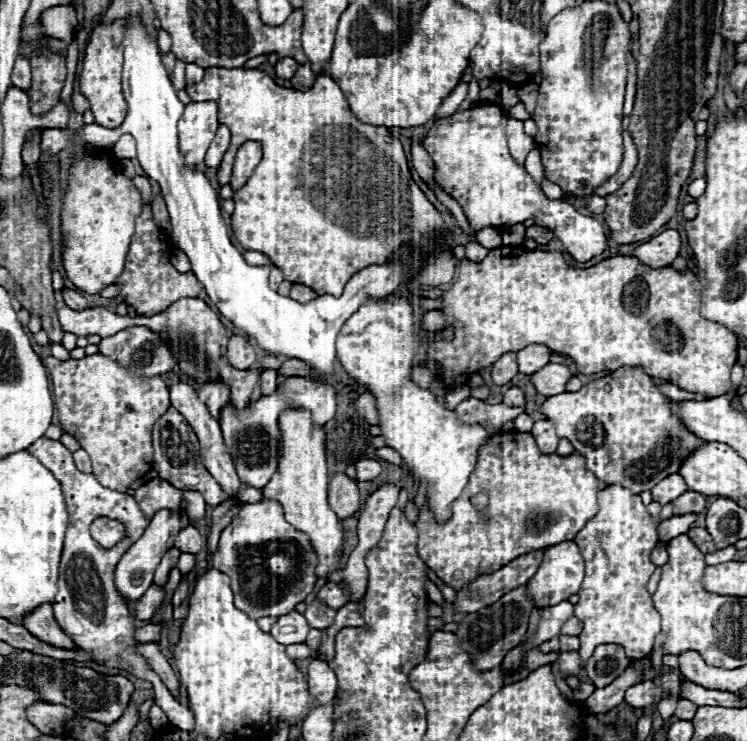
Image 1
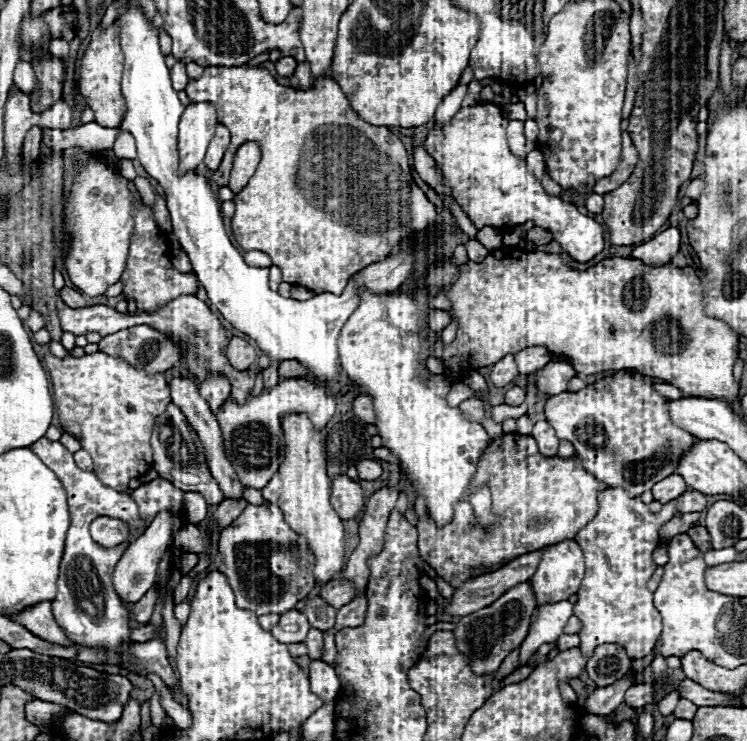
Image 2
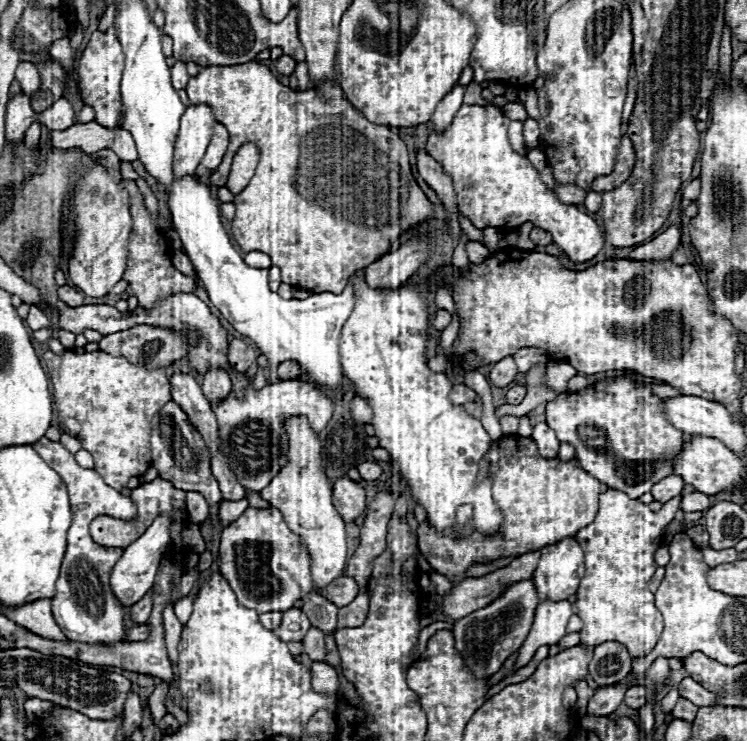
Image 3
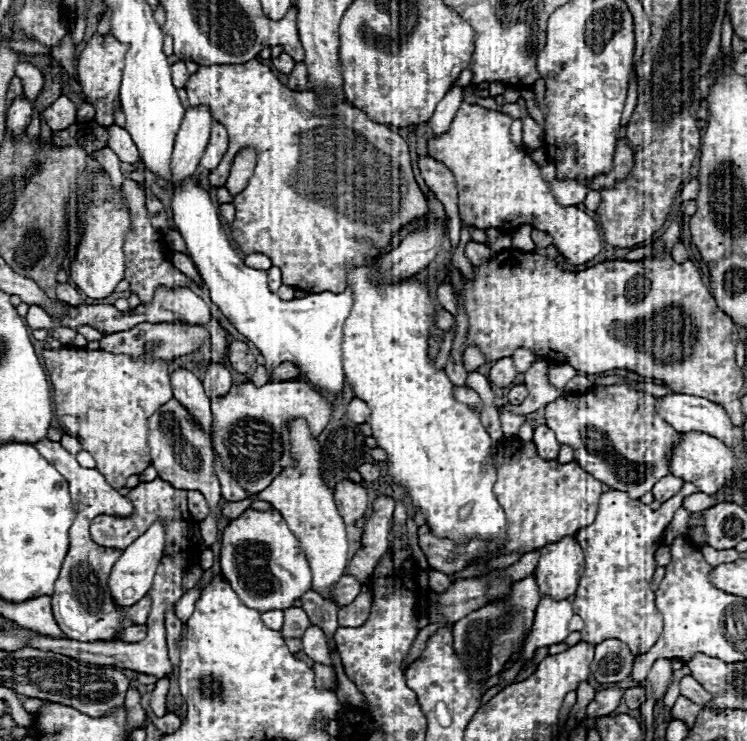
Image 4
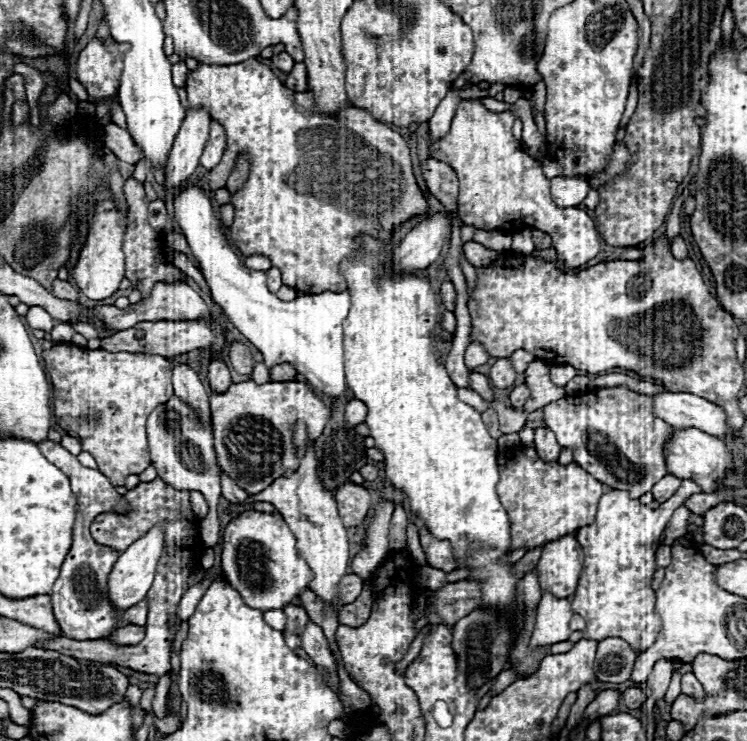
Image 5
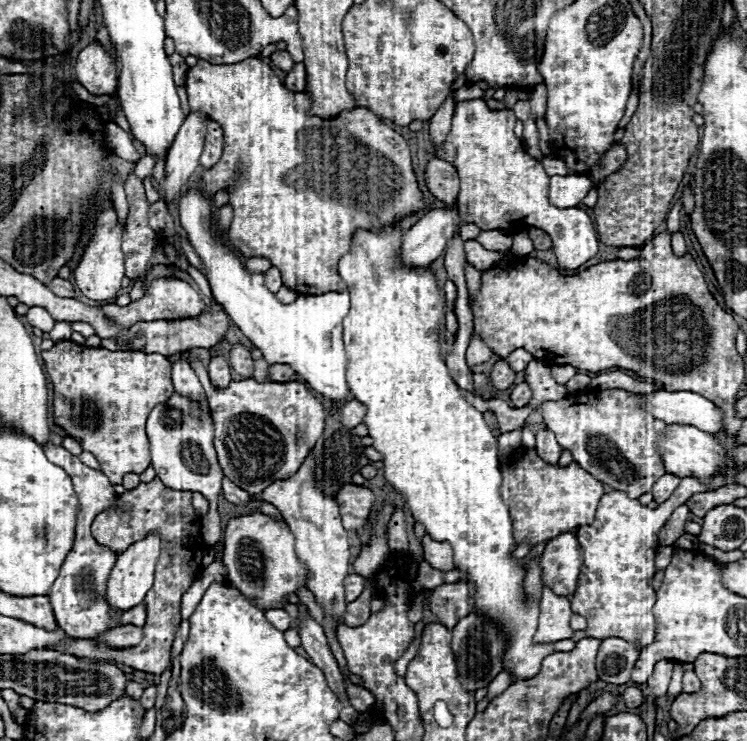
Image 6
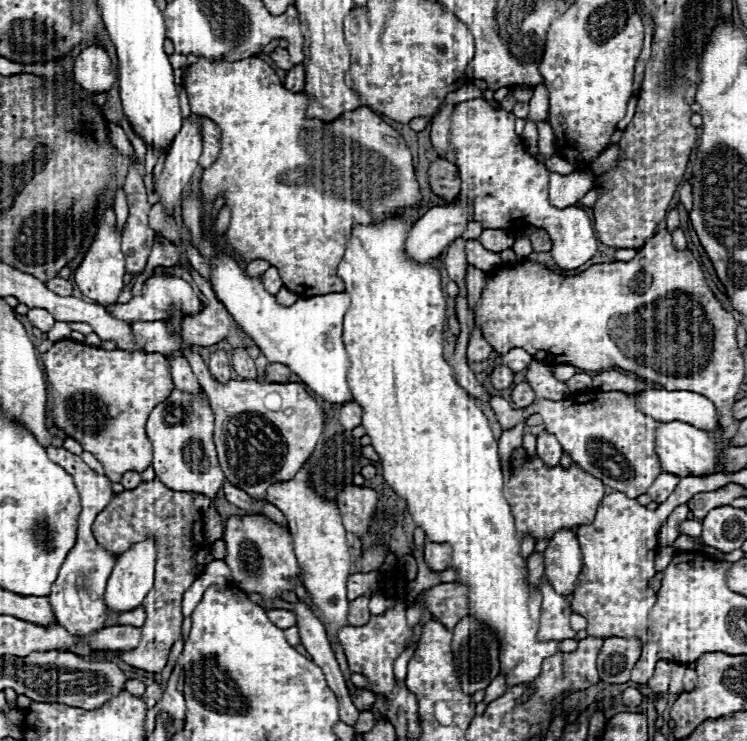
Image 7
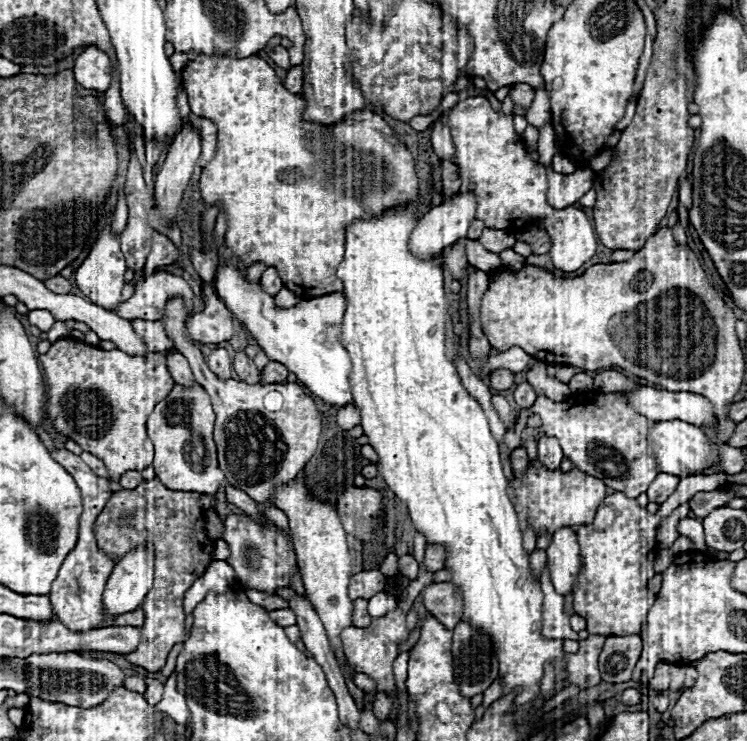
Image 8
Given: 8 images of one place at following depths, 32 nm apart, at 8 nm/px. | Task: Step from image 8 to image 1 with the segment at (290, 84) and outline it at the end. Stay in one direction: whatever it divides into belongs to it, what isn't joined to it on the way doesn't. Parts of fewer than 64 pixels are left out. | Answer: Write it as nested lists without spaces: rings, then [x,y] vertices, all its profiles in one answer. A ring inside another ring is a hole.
[[[310,62],[300,64],[300,68],[296,70],[296,74],[290,78],[292,88],[296,88],[296,90],[308,90],[314,84],[314,80],[316,80],[316,74],[312,74]]]

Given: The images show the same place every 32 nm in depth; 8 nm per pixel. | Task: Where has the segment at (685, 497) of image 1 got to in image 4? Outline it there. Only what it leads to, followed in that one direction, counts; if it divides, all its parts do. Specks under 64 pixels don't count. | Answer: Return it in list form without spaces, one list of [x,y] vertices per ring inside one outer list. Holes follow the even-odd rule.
[[[696,492],[696,494],[690,494],[690,496],[684,500],[684,504],[682,504],[682,506],[684,506],[688,512],[704,512],[704,510],[708,510],[708,508],[716,506],[716,504],[718,504],[716,494]]]

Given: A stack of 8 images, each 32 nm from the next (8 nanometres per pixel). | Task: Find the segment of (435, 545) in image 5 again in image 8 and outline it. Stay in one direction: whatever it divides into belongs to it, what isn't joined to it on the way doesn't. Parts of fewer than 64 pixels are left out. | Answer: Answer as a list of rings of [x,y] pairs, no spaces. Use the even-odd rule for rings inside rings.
[[[428,544],[426,546],[426,556],[422,560],[422,566],[428,570],[428,572],[436,572],[436,570],[442,570],[444,568],[444,558],[446,558],[446,550],[442,546],[432,546]]]

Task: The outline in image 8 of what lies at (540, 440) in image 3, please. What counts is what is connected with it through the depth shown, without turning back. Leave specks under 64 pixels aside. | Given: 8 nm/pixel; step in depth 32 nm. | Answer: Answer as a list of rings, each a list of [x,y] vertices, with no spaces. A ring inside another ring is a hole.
[[[542,436],[538,440],[538,460],[544,464],[544,468],[548,468],[548,470],[560,468],[562,458],[564,458],[564,454],[562,454],[562,448],[556,442],[556,438]]]

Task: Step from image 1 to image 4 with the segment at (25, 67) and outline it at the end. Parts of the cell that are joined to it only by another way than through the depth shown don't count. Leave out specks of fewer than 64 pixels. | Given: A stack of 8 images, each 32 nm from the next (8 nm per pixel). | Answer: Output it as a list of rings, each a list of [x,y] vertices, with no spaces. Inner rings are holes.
[[[18,62],[18,64],[16,64],[16,74],[22,78],[22,84],[24,84],[24,90],[26,90],[26,92],[24,92],[26,98],[34,104],[36,96],[40,94],[42,86],[44,86],[44,76],[42,76],[42,72],[40,72],[36,66],[28,64],[28,62]]]

